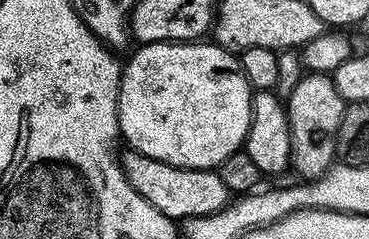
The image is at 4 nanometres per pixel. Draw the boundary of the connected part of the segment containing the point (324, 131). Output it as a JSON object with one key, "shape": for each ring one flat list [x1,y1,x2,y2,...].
{"shape":[[309,72,298,82,291,97,286,99,285,105,287,107,287,119,290,122,292,169,296,170,299,174,298,177,301,177,302,179,317,179,321,175,327,173,334,163,336,157,336,132,339,130,341,116,344,114,344,108,347,105,346,101,337,91,330,75,312,74]]}

